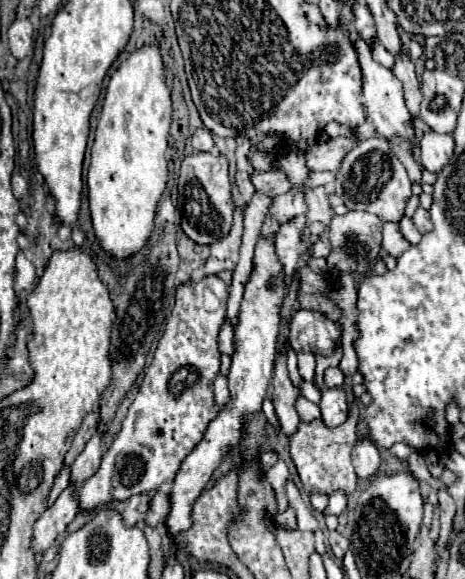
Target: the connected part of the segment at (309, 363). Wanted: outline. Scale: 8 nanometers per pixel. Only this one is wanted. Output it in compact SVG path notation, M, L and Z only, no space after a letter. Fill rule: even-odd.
M299 351L297 353L297 361L299 361L299 373L305 381L313 381L315 377L315 357L307 351Z

